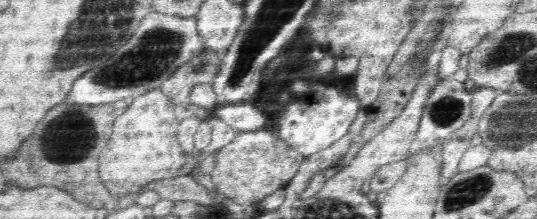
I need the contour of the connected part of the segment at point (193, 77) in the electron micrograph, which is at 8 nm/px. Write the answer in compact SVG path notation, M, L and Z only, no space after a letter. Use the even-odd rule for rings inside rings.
M204 46L200 56L194 56L190 62L182 64L174 74L164 82L161 91L176 105L188 100L191 90L197 84L212 84L223 61L224 50L216 54Z

